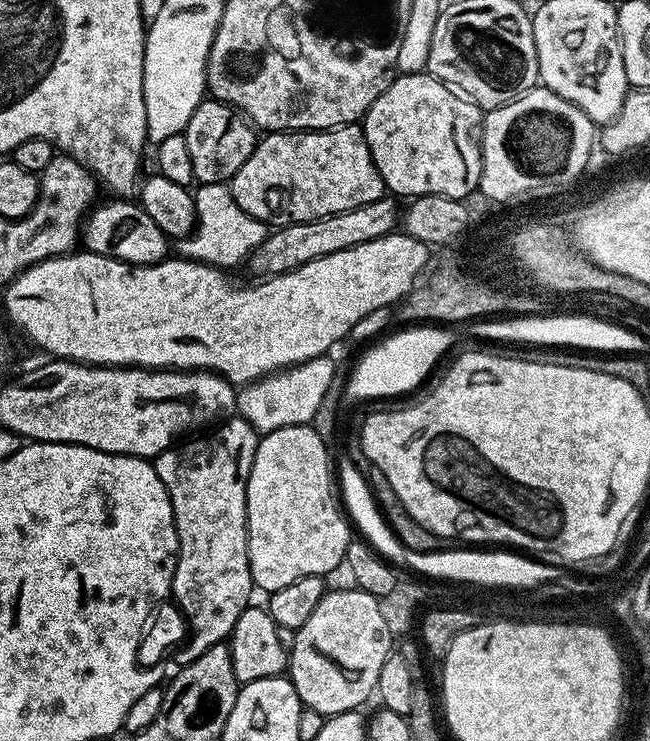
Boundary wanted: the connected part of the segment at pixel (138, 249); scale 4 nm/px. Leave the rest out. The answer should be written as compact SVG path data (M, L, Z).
M112 198L109 204L97 203L89 211L82 224L82 244L89 252L127 264L156 264L169 255L170 240L139 203L128 198Z

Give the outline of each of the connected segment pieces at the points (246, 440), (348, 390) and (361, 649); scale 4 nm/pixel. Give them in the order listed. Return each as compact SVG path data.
M229 418L217 423L207 434L192 438L197 440L189 439L188 445L184 445L184 442L177 443L167 448L161 456L155 457L156 473L158 478L162 478L162 486L166 486L170 494L170 506L174 510L176 533L180 539L180 554L176 558L171 595L190 629L186 640L188 649L183 657L185 661L206 654L210 646L225 643L232 635L234 622L238 622L238 614L242 614L242 610L246 610L253 603L254 585L248 557L246 486L250 478L250 466L254 466L254 454L260 445L260 437L261 433L254 426L250 426L250 422Z
M448 326L406 328L405 332L385 335L379 342L373 343L367 349L369 352L353 368L351 366L344 388L344 396L348 400L380 400L383 396L400 396L403 392L414 391L431 374L432 367L451 350L456 340L451 332L453 329Z
M360 588L328 590L325 591L322 602L318 602L318 606L314 606L314 614L310 614L310 618L306 618L306 622L301 628L295 629L296 637L292 645L290 645L290 679L294 690L298 690L298 698L305 709L316 711L321 716L327 718L337 716L343 712L354 712L363 709L363 704L368 699L373 699L376 687L378 686L378 673L382 670L382 662L386 662L386 658L393 655L394 652L394 637L390 630L386 628L385 619L382 618L379 604L378 597L374 594L366 594Z

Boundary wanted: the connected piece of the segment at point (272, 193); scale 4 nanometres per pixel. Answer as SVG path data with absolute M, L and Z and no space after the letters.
M359 123L323 130L267 133L257 139L256 149L242 162L242 170L232 176L230 187L234 202L246 214L269 226L310 222L366 206L386 196L382 174L374 166Z

